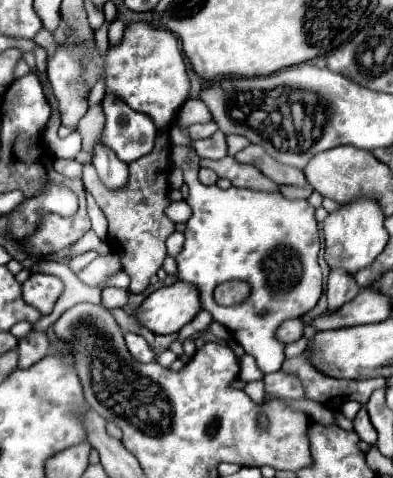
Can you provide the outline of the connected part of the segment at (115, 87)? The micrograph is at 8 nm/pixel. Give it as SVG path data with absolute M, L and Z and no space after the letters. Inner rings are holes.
M134 22L124 30L124 38L120 46L108 48L106 56L100 58L100 52L95 46L94 58L86 62L84 80L88 86L94 86L100 72L106 72L106 92L122 98L132 110L148 114L156 128L168 128L172 124L174 114L186 102L190 82L186 74L184 56L176 44L176 36L164 28L152 28L144 22ZM98 64L98 68L94 68Z

